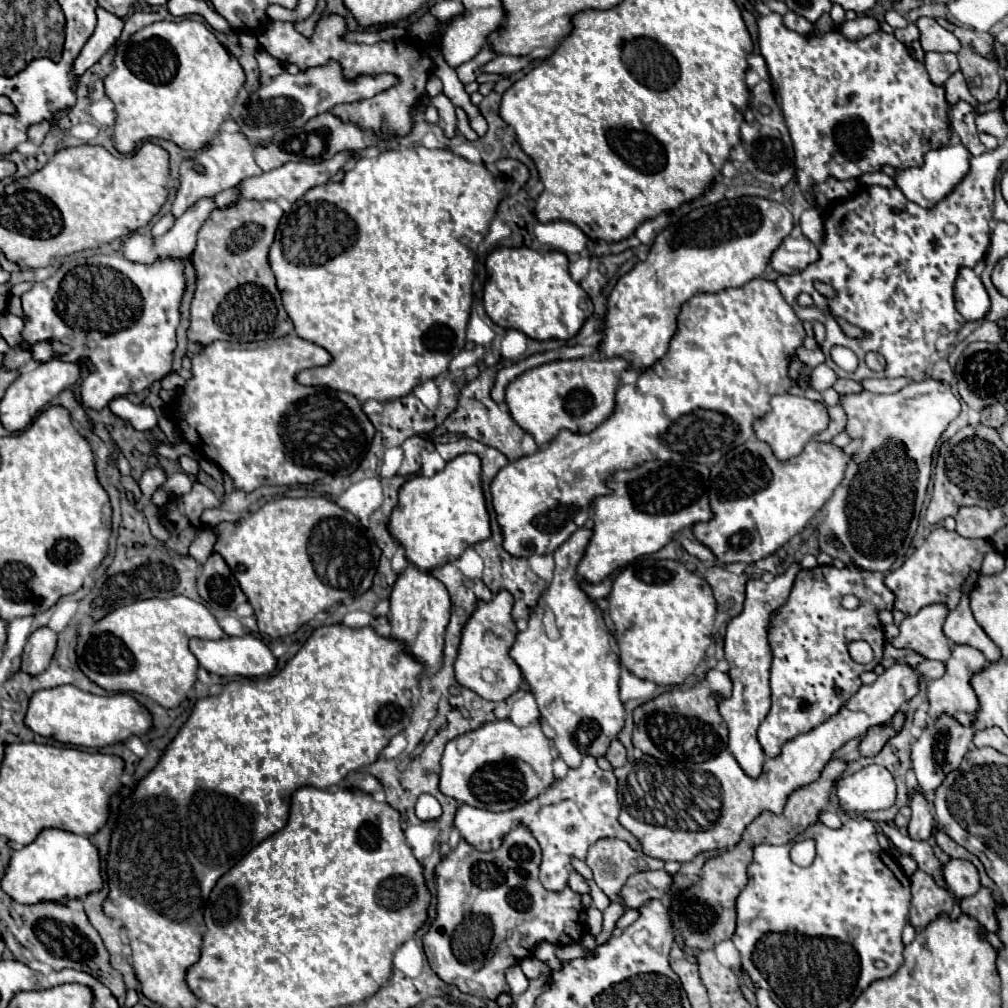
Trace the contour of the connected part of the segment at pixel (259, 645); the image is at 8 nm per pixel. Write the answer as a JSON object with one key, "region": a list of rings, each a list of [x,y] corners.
{"region":[[[251,634],[241,636],[241,638],[221,638],[221,640],[199,640],[199,638],[191,638],[189,640],[189,650],[195,654],[195,658],[199,660],[199,664],[207,670],[213,672],[217,676],[245,676],[245,678],[255,678],[255,676],[267,676],[275,670],[277,660],[271,654],[271,650],[257,638],[253,638]]]}

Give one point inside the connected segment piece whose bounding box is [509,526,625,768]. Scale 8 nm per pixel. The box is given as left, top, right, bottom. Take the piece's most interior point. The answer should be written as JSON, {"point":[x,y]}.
{"point":[575,679]}

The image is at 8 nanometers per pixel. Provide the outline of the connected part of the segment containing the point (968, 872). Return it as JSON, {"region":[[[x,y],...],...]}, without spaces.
{"region":[[[949,860],[943,866],[943,876],[957,898],[967,898],[977,894],[981,888],[977,868],[967,860]]]}

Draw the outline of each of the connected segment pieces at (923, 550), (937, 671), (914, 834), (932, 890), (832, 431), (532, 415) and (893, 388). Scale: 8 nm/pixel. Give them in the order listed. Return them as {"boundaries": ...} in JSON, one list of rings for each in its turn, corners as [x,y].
{"boundaries":[[[[943,528],[933,530],[921,548],[917,548],[901,568],[885,574],[885,586],[895,594],[895,610],[903,614],[917,614],[923,606],[943,602],[949,610],[955,610],[963,594],[969,594],[977,584],[983,556],[991,552],[989,540],[963,538],[957,532],[947,532]]],[[[925,660],[917,666],[917,672],[925,678],[941,678],[945,674],[945,664],[935,662],[935,660]]],[[[915,794],[911,798],[911,820],[909,820],[909,836],[913,840],[927,840],[933,834],[933,814],[931,814],[931,804],[925,800],[923,794]]],[[[915,872],[911,876],[911,924],[915,930],[923,930],[929,922],[941,914],[949,914],[953,908],[953,898],[947,890],[939,888],[929,874]]],[[[840,405],[833,407],[833,409],[827,409],[827,411],[830,422],[825,432],[821,432],[815,438],[819,442],[829,442],[829,440],[832,440],[836,435],[844,431],[846,427],[847,416]]],[[[625,358],[605,360],[555,360],[531,368],[507,386],[507,406],[513,420],[529,432],[539,446],[549,444],[563,428],[571,432],[591,432],[615,410],[615,390],[619,376],[629,368]]],[[[871,378],[871,380],[863,380],[861,384],[869,392],[893,394],[893,392],[899,392],[903,386],[907,386],[911,382],[913,382],[911,378],[895,378],[895,380],[889,380],[889,378]]]]}

